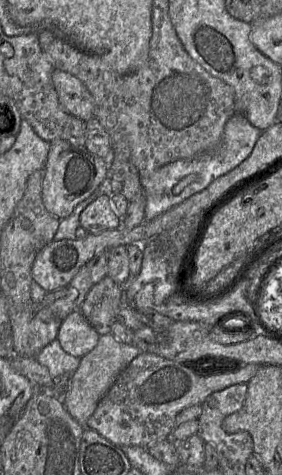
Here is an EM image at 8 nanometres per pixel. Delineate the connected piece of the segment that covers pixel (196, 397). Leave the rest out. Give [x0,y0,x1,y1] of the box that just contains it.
[85,353,261,448]

